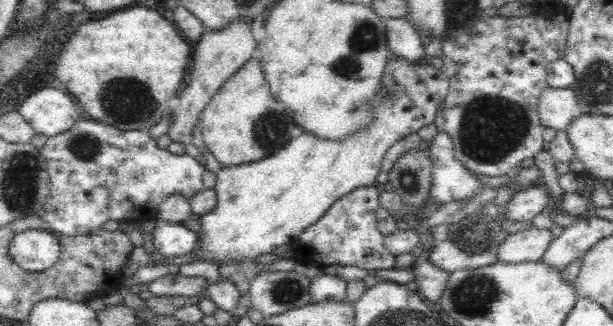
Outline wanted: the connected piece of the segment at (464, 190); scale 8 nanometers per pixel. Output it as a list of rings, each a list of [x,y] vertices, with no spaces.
[[[446,131],[438,132],[429,142],[428,153],[432,159],[432,177],[428,200],[422,204],[447,204],[463,198],[473,198],[486,185],[475,173],[453,157],[453,143]]]

